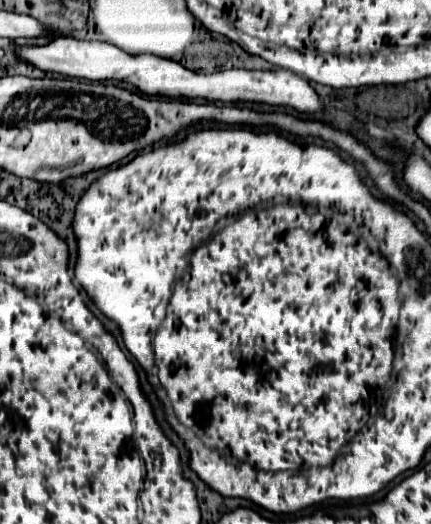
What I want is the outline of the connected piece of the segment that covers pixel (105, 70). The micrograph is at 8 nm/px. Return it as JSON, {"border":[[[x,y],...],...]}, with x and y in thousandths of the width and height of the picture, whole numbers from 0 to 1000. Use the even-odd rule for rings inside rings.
{"border":[[[128,73],[109,88],[72,88],[44,92],[44,107],[104,134],[128,137],[160,149],[202,149],[230,156],[290,156],[313,164],[327,179],[341,183],[387,183],[387,187],[480,187],[480,191],[517,191],[517,195],[615,195],[675,202],[708,221],[726,221],[749,210],[731,172],[717,164],[708,149],[675,134],[633,134],[633,137],[578,137],[578,134],[517,134],[499,141],[462,141],[443,137],[429,126],[355,107],[355,103],[295,103],[253,80],[188,80],[174,73]]]}

